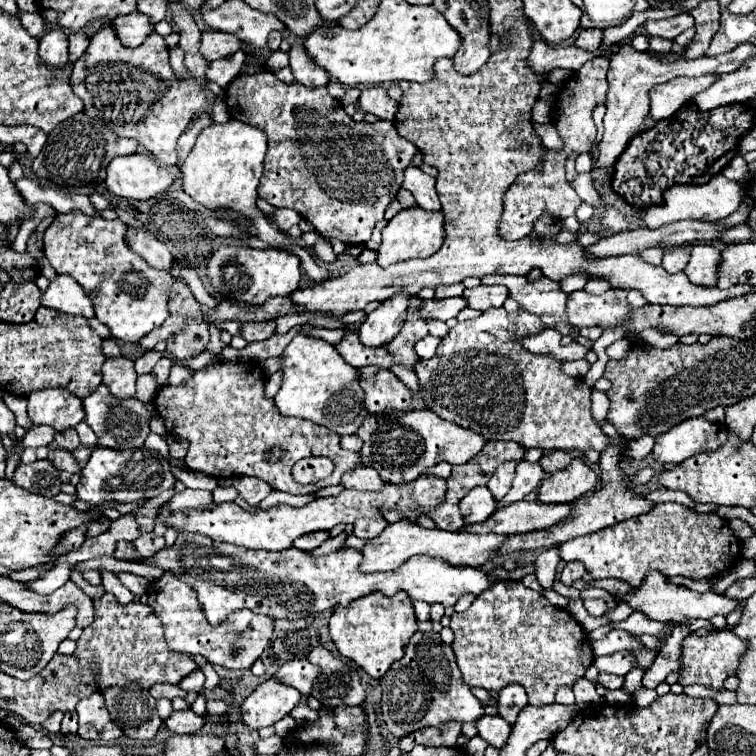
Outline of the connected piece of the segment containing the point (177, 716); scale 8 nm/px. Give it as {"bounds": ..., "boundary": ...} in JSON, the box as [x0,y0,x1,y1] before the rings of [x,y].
{"bounds":[164,709,204,735],"boundary":[[[192,709],[186,711],[172,711],[172,715],[164,721],[166,729],[170,733],[178,733],[178,735],[188,735],[188,733],[196,733],[200,731],[200,727],[204,725],[204,719],[198,717]]]}

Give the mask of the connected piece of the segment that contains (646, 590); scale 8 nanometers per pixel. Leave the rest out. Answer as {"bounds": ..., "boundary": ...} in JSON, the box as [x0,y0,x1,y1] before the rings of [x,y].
{"bounds":[622,573,740,621],"boundary":[[[650,573],[648,579],[638,587],[636,593],[630,593],[622,599],[624,603],[628,603],[634,611],[642,611],[646,613],[650,619],[654,621],[692,621],[692,619],[712,619],[714,615],[730,615],[732,611],[738,609],[740,601],[730,599],[726,595],[718,595],[718,593],[698,593],[692,591],[688,587],[678,587],[678,585],[670,585],[664,581],[664,575],[660,573]]]}

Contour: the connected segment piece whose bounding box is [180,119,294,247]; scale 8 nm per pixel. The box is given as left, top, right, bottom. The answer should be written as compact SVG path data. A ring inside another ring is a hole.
M230 119L226 123L214 123L206 127L192 147L188 159L180 167L184 177L184 191L196 201L202 203L208 209L218 207L230 207L238 213L244 213L248 219L252 219L254 227L250 235L260 237L262 241L280 247L286 243L294 243L292 237L288 237L284 231L276 229L272 221L268 221L258 209L256 209L256 187L262 177L262 161L268 151L268 137L262 129L246 125L238 119Z

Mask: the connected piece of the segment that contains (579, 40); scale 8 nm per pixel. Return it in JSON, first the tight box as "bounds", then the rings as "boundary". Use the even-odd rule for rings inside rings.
{"bounds":[576,29,602,51],"boundary":[[[582,29],[576,37],[576,47],[584,51],[596,51],[602,43],[602,31],[600,29]]]}

